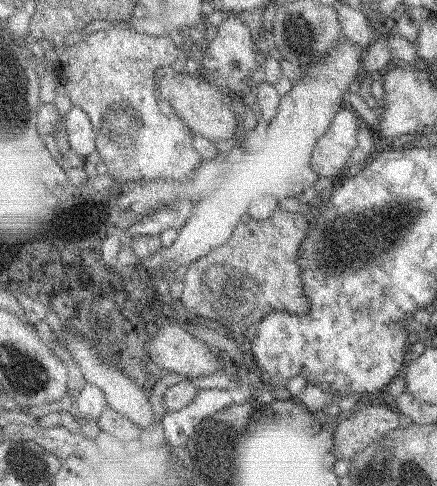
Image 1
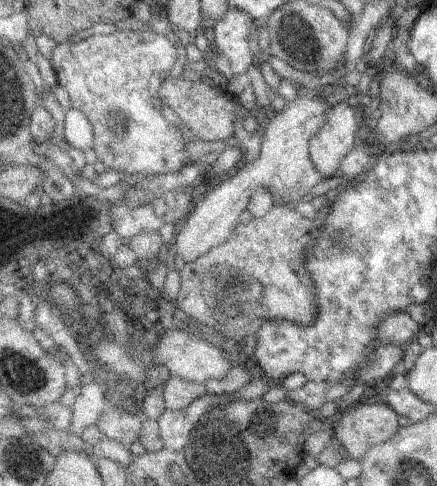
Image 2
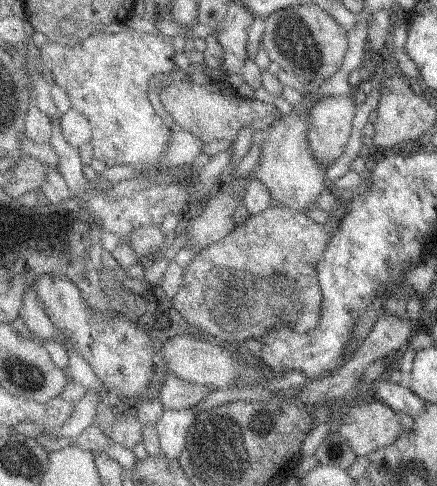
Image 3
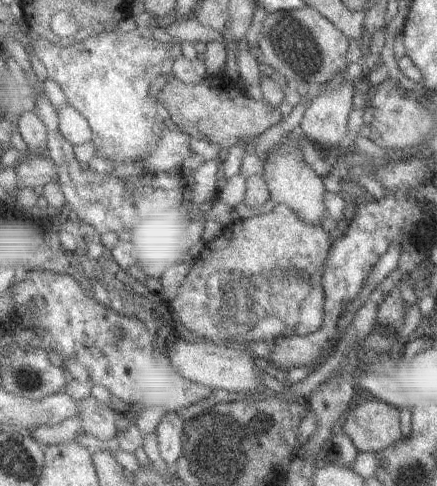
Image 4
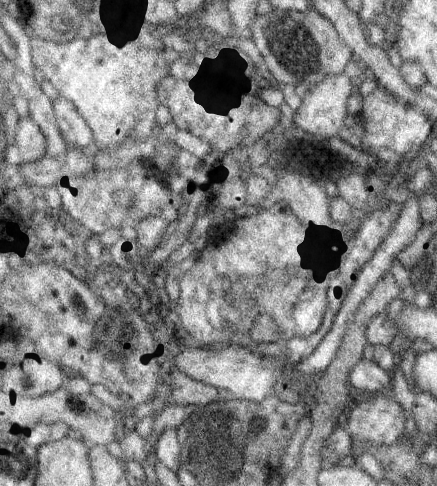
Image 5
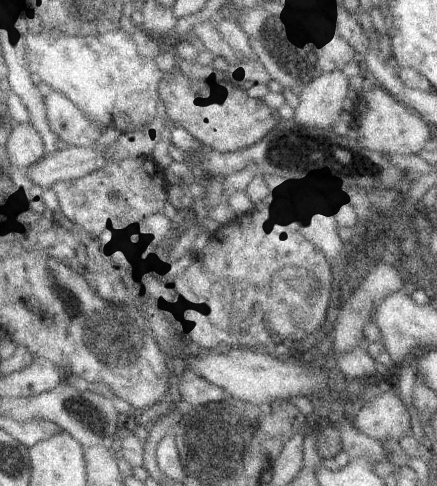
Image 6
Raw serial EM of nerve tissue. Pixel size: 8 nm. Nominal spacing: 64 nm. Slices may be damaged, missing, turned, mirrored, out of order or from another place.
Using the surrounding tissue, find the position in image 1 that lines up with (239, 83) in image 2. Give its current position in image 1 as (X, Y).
(239, 83)

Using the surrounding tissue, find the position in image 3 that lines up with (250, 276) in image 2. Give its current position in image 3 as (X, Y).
(250, 276)

